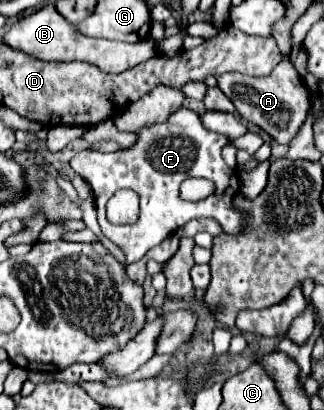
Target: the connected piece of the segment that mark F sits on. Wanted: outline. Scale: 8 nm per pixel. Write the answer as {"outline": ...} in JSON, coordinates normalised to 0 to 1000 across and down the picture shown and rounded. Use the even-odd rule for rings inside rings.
{"outline":[[[556,261],[519,295],[451,305],[420,320],[420,349],[352,368],[315,373],[290,363],[259,363],[216,388],[216,407],[278,451],[290,471],[290,495],[302,515],[302,544],[315,573],[358,593],[383,622],[389,641],[420,641],[444,627],[457,607],[500,593],[512,578],[543,568],[549,554],[574,549],[605,529],[667,534],[698,568],[747,563],[747,524],[716,505],[716,480],[735,466],[728,417],[704,412],[685,388],[685,363],[704,354],[704,334],[679,324],[636,320],[617,300],[611,276]],[[580,432],[648,437],[667,461],[630,490],[580,495],[549,476],[549,456]],[[364,461],[407,461],[432,480],[432,534],[414,549],[346,549],[327,534],[327,490]]]}

